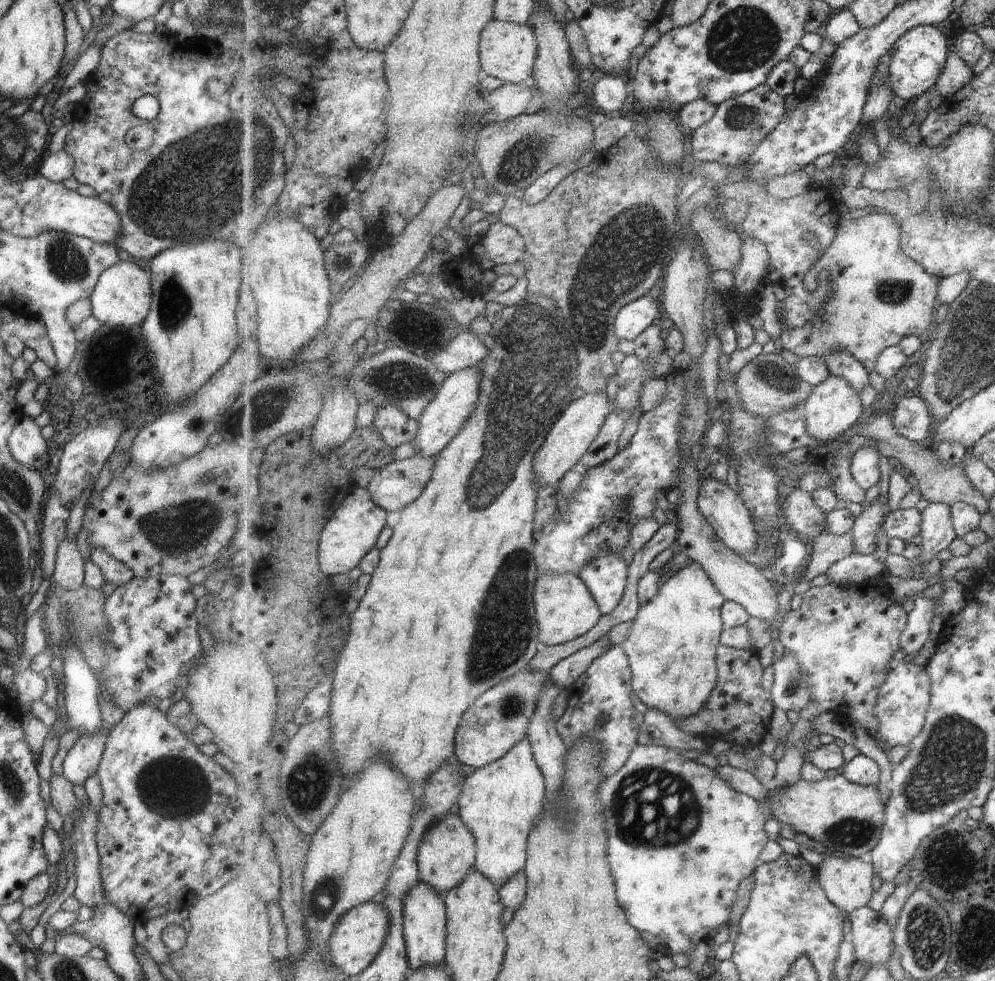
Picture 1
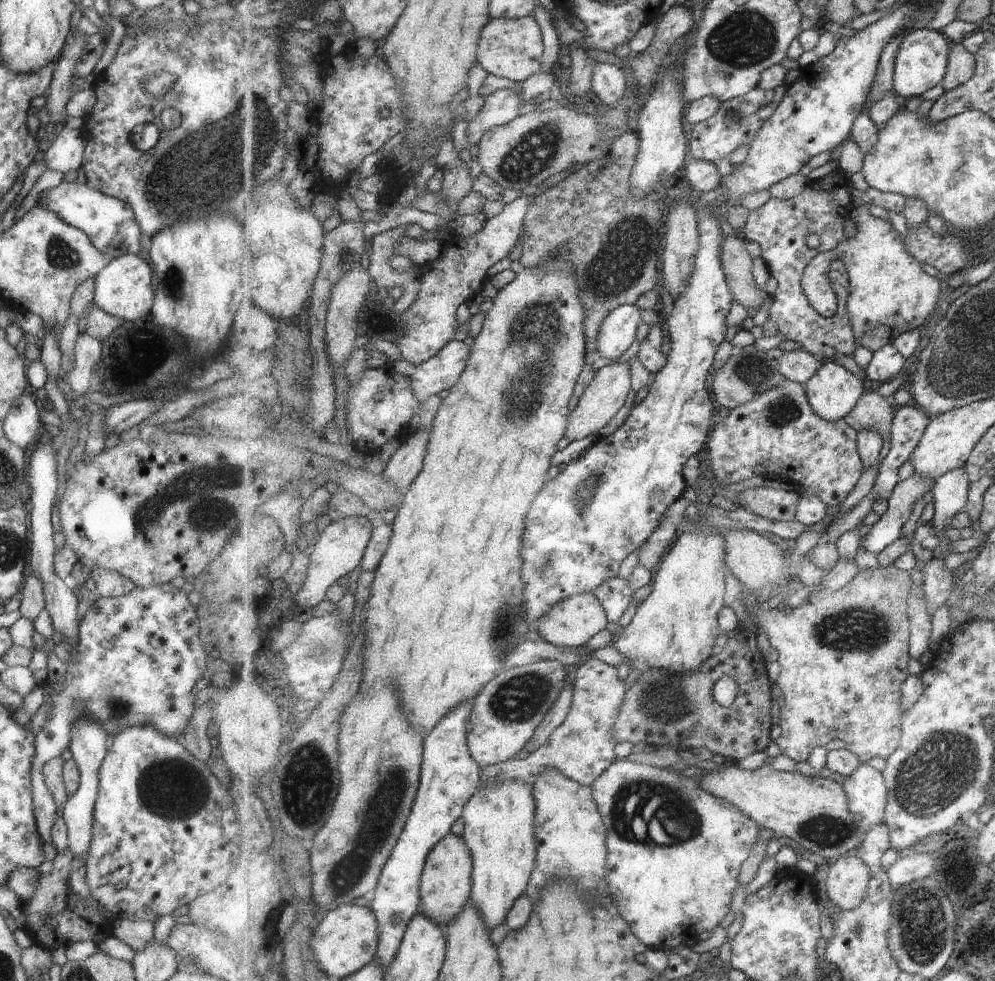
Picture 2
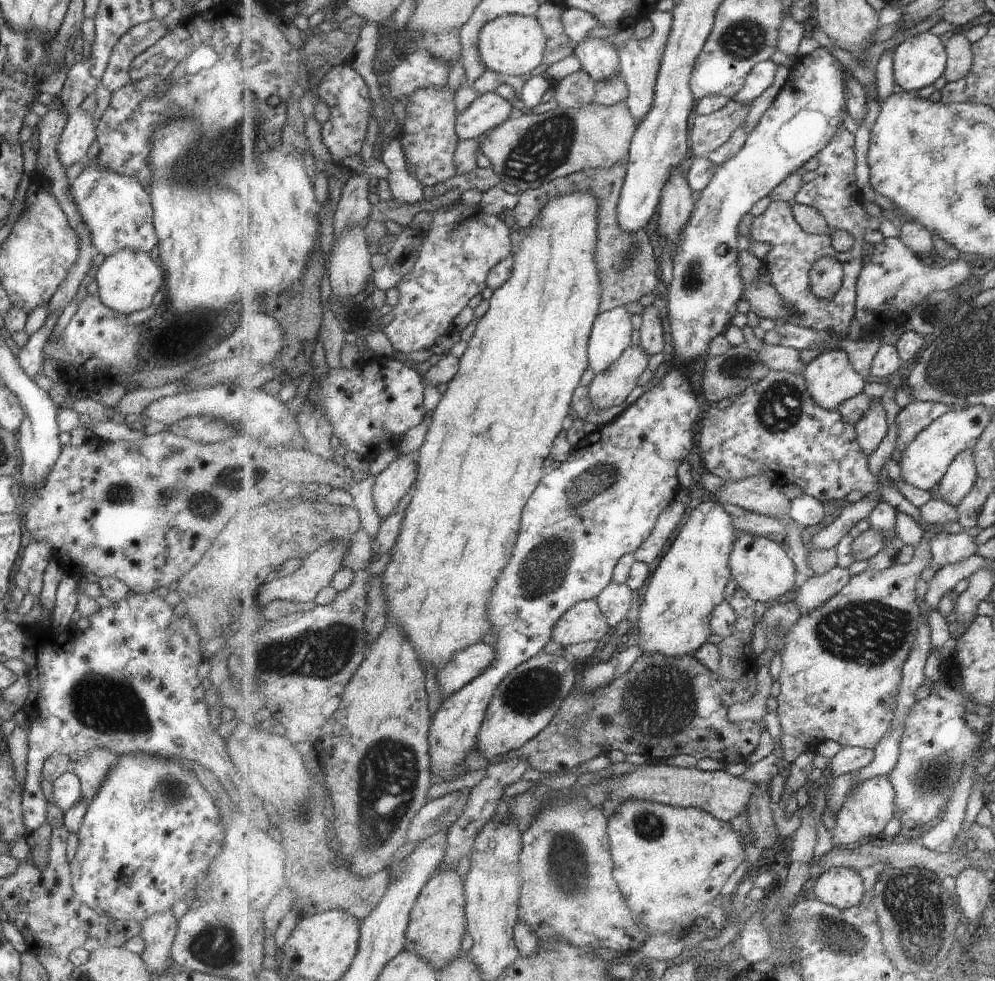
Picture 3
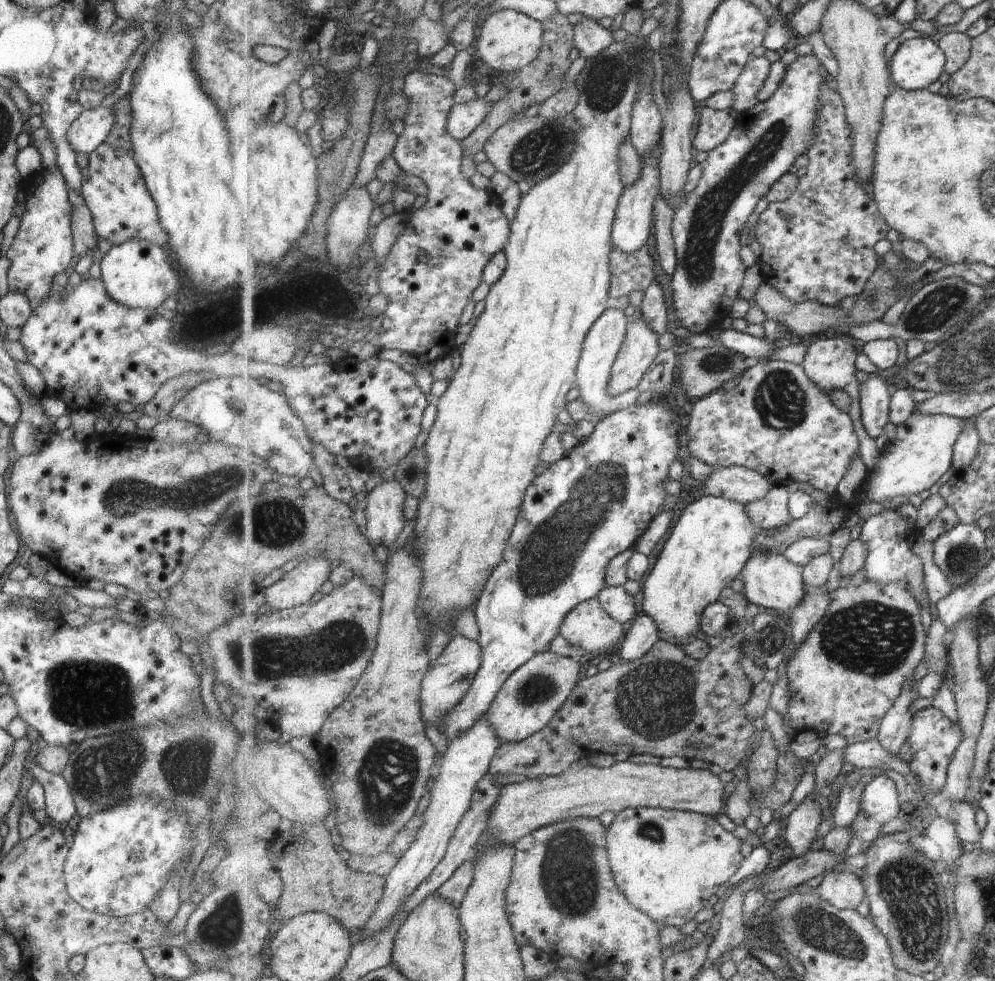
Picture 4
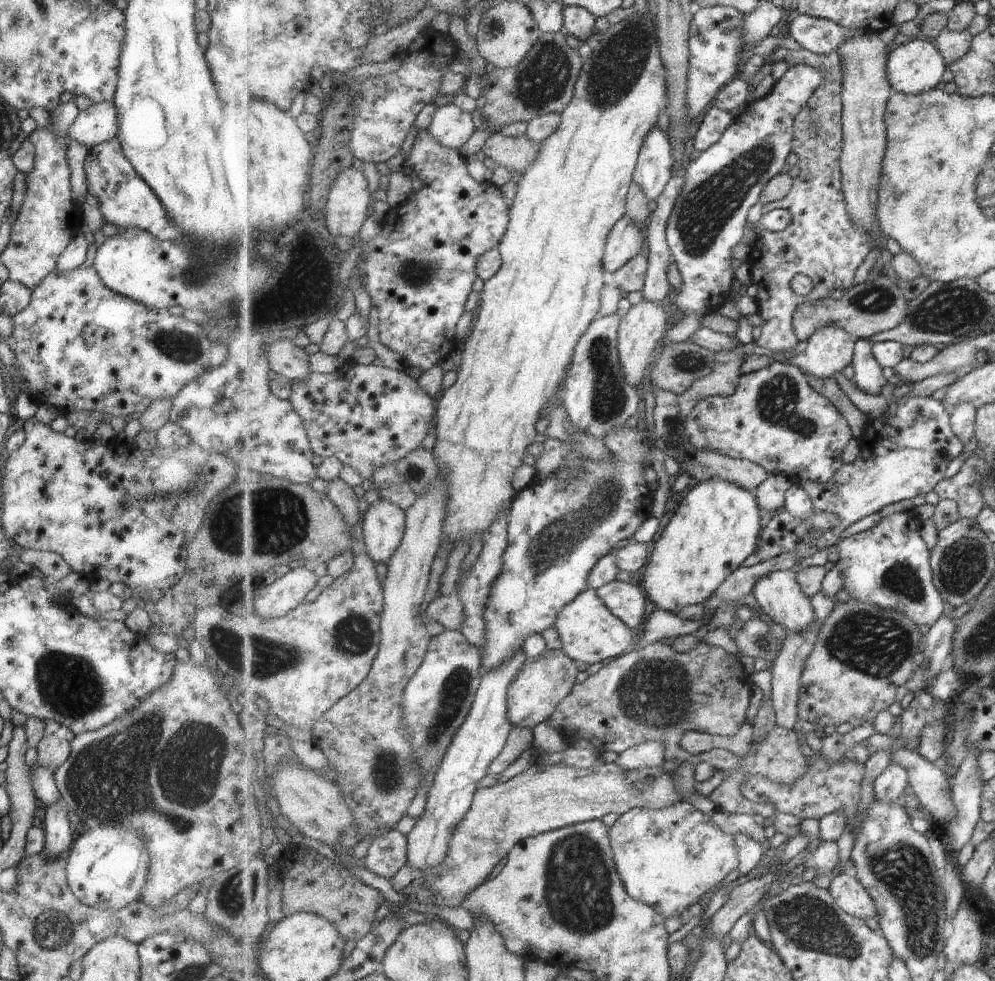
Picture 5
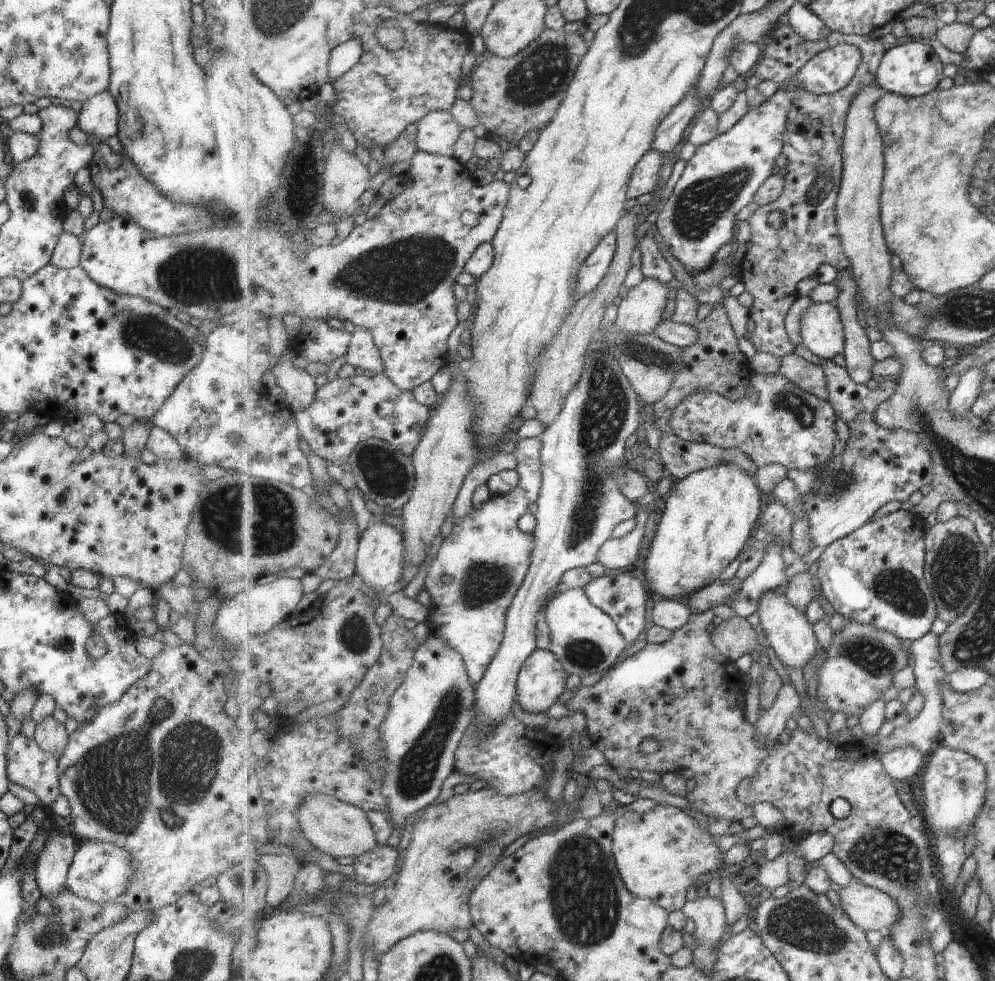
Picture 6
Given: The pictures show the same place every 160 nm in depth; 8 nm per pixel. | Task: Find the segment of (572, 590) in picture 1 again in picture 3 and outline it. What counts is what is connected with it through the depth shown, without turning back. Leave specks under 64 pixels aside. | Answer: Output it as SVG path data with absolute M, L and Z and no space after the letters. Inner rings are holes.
M591 599L575 604L559 619L552 640L572 647L587 641L603 642L612 631L597 599Z

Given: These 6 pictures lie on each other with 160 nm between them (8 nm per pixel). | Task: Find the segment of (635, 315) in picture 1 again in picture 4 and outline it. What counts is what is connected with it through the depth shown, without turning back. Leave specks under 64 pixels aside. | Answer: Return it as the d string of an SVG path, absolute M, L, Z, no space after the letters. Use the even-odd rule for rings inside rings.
M608 308L604 315L593 325L592 330L589 331L588 338L584 342L584 350L577 369L578 398L583 399L592 411L602 414L604 418L614 412L633 406L637 402L639 394L641 394L638 389L630 390L616 397L608 393L612 370L624 344L625 337L628 335L629 323L628 316L625 316L621 309Z

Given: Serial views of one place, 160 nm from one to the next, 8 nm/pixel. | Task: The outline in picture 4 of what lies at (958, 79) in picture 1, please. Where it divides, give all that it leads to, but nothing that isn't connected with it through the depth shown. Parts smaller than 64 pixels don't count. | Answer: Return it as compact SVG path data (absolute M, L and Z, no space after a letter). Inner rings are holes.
M946 33L938 41L946 54L946 72L951 76L959 72L972 55L972 38L965 33Z

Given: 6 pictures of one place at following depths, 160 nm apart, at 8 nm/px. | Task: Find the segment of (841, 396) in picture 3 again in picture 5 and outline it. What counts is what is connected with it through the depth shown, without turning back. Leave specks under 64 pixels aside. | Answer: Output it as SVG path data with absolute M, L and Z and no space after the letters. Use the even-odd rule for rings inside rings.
M829 325L807 340L807 348L789 358L787 363L798 366L806 375L833 379L852 364L857 339L845 329Z

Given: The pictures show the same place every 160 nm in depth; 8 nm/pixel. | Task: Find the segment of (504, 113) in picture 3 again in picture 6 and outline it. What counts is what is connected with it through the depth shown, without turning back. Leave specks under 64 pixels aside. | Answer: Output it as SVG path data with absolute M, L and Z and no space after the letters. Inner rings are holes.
M450 110L429 113L418 123L419 151L446 157L455 154L455 144L464 128L455 120Z

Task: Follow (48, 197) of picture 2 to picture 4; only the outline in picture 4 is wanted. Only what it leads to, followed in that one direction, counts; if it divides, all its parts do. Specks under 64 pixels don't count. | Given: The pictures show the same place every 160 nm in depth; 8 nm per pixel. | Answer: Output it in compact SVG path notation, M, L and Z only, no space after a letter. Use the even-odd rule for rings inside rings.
M103 142L88 153L88 163L81 175L80 195L90 210L98 238L107 238L112 245L137 239L165 247L168 234L158 223L155 203L129 151L113 150Z

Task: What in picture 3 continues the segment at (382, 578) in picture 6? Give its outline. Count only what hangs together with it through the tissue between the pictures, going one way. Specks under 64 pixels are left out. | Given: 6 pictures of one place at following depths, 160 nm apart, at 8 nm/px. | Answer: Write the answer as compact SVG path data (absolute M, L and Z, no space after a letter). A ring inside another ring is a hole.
M420 448L399 453L393 462L381 472L373 485L375 510L381 520L395 512L399 502L409 494L419 472Z

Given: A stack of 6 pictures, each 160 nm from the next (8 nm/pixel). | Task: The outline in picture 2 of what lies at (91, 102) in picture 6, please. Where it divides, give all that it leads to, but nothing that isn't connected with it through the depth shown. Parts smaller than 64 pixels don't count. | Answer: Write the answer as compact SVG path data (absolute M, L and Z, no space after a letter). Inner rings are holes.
M63 128L42 154L46 168L57 170L61 174L77 170L83 160L85 142L85 135L81 134L81 129Z

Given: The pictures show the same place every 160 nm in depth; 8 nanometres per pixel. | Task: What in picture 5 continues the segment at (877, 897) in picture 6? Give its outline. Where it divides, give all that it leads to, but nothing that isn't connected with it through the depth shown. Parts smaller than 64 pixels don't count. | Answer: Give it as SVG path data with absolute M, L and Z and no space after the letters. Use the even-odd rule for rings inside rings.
M840 873L831 880L827 889L845 912L863 920L878 916L876 901L857 876Z

